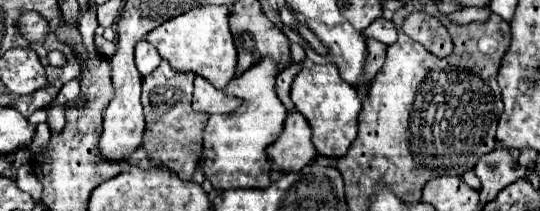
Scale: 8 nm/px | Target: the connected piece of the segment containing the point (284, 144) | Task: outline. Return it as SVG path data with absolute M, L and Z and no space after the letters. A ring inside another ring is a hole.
M288 113L280 137L266 149L268 159L278 171L300 171L318 155L312 143L312 129L302 113Z

